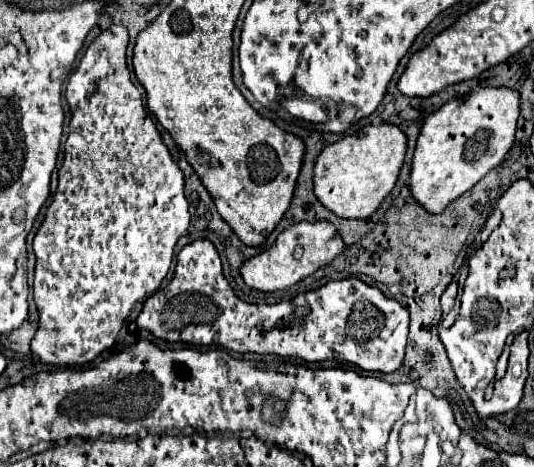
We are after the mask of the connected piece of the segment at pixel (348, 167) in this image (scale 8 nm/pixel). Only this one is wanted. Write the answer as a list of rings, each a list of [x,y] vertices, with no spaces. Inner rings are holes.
[[[382,123],[378,127],[364,127],[356,135],[342,137],[340,141],[330,143],[320,151],[314,163],[314,195],[328,211],[336,213],[342,219],[368,219],[396,185],[398,171],[404,163],[404,155],[406,155],[406,135],[396,125]]]

